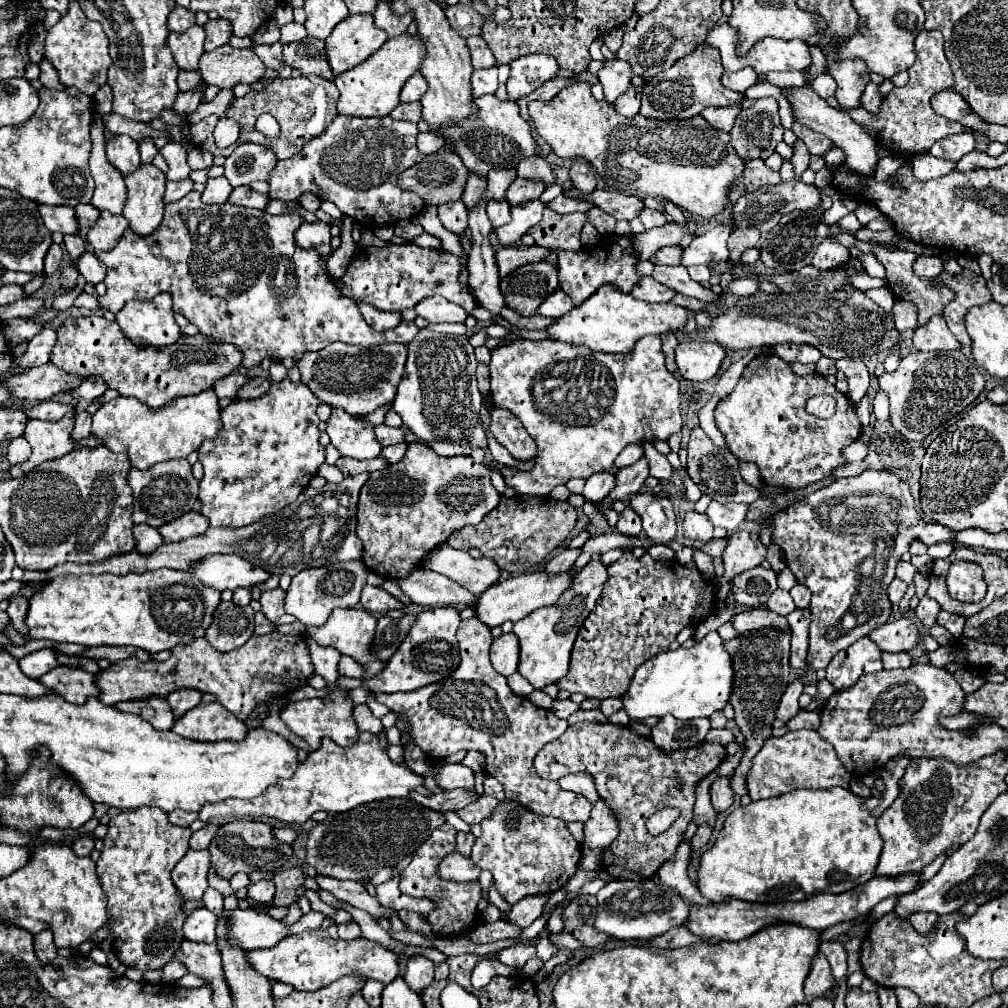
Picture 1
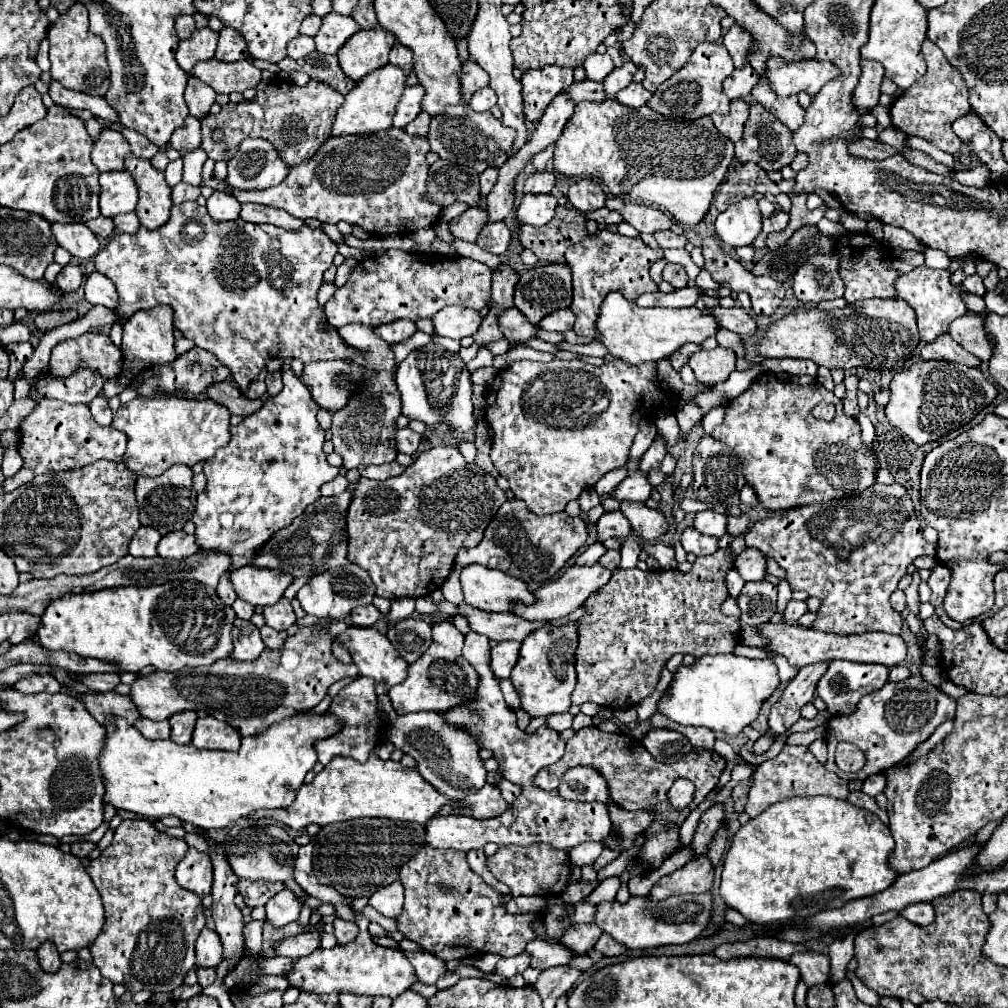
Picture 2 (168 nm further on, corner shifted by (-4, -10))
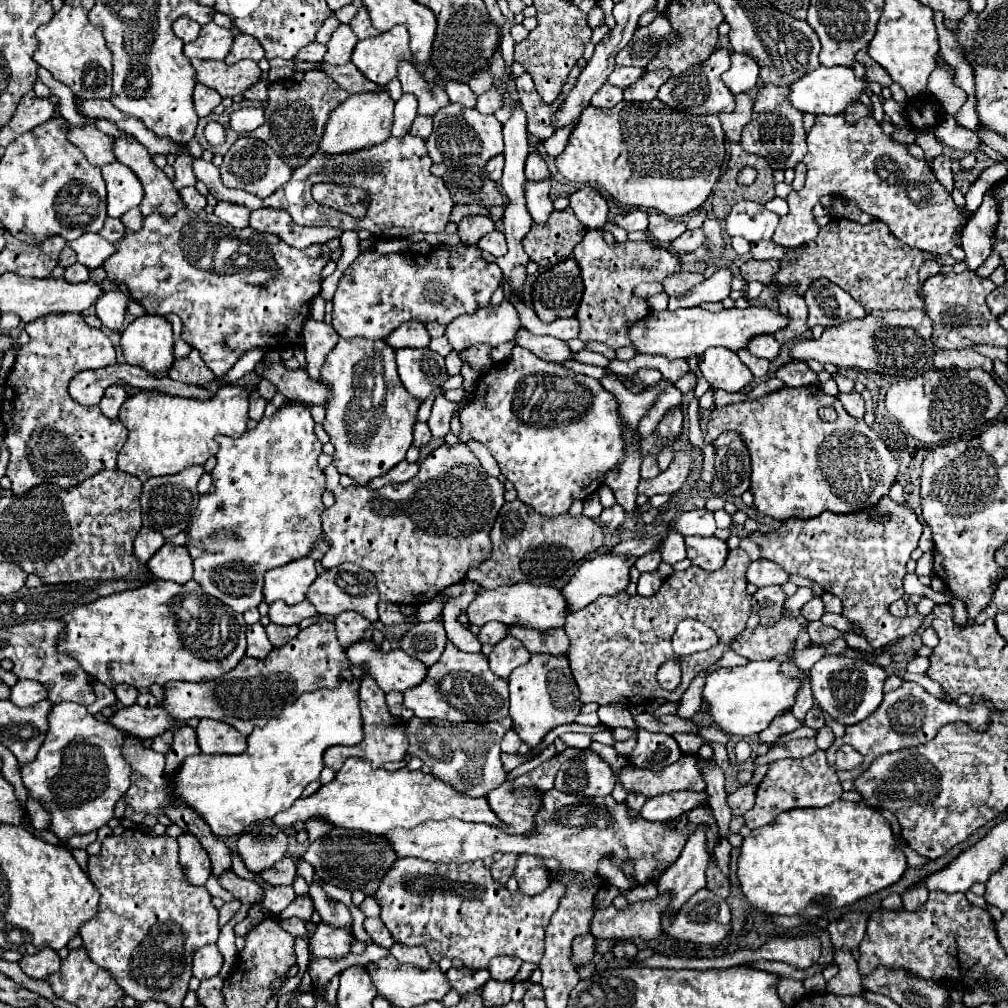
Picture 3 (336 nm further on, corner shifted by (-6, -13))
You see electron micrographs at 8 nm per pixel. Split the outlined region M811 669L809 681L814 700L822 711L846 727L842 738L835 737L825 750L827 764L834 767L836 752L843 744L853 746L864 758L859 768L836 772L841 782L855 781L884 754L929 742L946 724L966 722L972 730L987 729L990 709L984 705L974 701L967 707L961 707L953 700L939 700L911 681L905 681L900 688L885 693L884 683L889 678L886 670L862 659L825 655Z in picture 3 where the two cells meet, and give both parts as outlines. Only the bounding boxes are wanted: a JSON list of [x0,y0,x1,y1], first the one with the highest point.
[[809,655,889,724],[825,681,990,782]]

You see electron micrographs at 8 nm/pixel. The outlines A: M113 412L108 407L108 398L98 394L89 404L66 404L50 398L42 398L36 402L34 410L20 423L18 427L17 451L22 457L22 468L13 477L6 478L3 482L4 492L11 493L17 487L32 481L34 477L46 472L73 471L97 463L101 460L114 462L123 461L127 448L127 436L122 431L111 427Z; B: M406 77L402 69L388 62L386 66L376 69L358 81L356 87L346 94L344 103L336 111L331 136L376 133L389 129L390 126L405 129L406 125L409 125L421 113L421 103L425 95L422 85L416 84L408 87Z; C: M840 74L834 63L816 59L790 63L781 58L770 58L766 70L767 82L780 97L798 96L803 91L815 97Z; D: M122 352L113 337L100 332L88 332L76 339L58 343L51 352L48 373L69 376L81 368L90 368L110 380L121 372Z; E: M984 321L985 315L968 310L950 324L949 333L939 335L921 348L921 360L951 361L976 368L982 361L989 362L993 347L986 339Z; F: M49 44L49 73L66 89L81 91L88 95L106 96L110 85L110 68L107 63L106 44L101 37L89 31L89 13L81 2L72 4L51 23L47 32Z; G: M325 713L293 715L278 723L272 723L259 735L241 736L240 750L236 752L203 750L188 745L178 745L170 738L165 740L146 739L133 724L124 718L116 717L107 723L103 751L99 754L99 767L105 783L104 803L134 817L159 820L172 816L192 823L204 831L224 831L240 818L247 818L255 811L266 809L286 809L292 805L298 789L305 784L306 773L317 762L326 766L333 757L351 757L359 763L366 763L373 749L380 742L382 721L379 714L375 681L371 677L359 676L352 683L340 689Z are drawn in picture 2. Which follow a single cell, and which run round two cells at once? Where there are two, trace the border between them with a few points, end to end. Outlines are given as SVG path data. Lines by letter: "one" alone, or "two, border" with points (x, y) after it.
A: two, border (89, 404), (89, 411), (93, 419), (99, 425), (110, 426)
B: two, border (406, 85), (395, 105), (392, 118), (393, 125)
C: one
D: one
E: two, border (949, 333), (957, 342), (981, 361)
F: one
G: two, border (326, 712), (333, 714), (341, 722), (341, 728), (314, 744), (318, 761)

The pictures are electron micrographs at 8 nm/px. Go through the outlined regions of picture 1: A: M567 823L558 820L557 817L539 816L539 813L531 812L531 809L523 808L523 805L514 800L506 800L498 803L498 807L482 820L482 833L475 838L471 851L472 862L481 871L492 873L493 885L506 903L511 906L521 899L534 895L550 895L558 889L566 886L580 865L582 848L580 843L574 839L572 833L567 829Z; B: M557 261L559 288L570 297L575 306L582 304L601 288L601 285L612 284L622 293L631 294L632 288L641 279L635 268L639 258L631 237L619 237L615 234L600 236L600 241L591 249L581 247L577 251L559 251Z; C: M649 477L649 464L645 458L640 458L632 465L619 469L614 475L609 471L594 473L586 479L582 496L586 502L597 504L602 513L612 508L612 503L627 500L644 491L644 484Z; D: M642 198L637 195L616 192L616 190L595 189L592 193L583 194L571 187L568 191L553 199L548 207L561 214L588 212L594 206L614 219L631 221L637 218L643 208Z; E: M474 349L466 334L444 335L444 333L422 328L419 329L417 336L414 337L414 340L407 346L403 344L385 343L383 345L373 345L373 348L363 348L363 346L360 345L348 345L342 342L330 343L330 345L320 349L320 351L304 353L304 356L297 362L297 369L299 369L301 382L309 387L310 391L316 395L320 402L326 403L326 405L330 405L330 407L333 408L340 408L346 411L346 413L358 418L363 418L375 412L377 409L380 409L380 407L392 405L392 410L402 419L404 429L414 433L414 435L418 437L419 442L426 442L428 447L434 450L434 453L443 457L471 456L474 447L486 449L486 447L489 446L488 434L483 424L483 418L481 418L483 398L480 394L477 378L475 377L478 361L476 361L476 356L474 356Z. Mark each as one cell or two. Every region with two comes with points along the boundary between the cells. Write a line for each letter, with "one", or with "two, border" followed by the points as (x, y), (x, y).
A: one
B: one
C: two, border (615, 475), (613, 486), (597, 504)
D: two, border (562, 194), (588, 200), (595, 205)
E: two, border (407, 345), (403, 373), (396, 387), (392, 404)

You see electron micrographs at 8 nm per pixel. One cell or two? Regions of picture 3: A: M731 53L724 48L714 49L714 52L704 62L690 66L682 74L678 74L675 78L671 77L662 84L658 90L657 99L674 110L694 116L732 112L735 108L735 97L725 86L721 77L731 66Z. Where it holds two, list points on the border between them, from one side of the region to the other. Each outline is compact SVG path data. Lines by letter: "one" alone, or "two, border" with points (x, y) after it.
A: one

